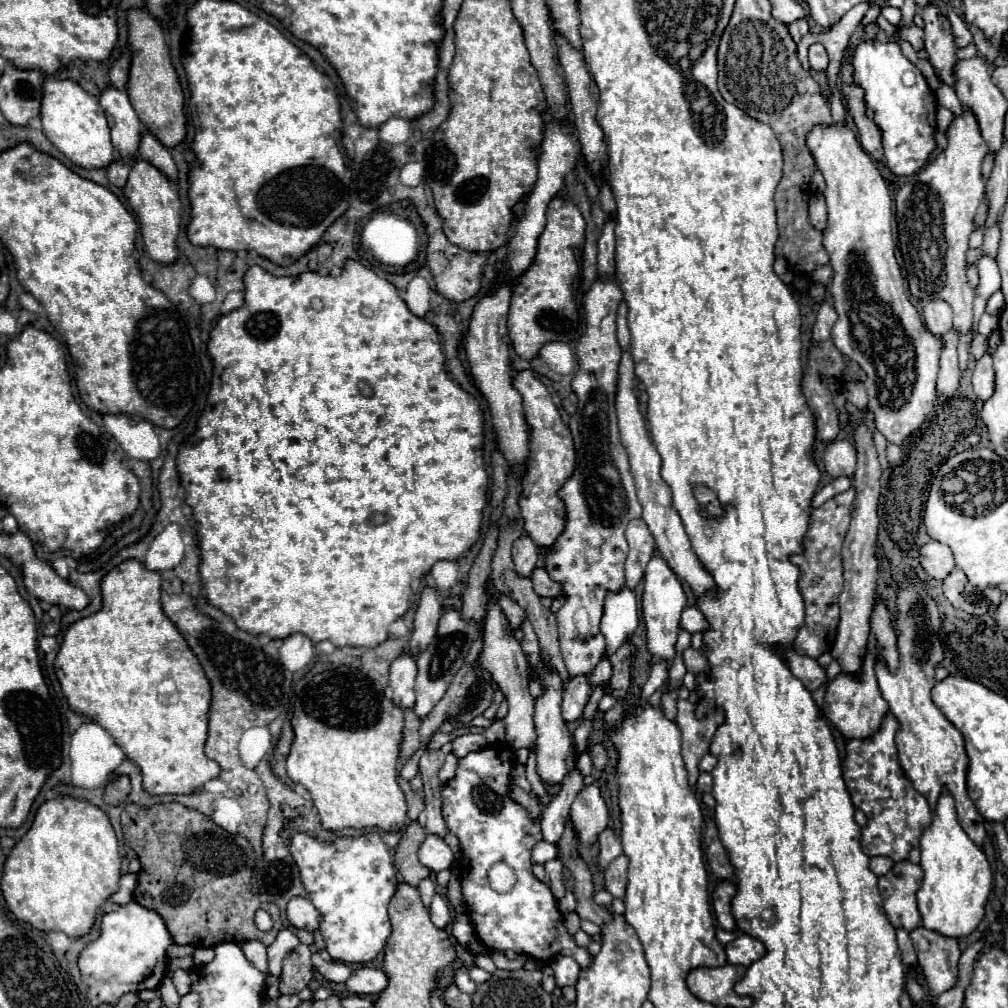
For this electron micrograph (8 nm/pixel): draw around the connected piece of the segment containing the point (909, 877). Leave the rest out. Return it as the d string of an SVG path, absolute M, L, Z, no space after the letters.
M910 861L896 863L890 873L878 879L878 889L884 899L884 911L894 927L912 931L920 925L916 907L916 891L922 881L922 867Z

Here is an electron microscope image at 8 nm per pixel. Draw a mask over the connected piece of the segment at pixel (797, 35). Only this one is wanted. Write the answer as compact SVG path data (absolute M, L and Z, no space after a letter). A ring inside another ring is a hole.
M798 19L798 21L790 23L790 25L788 25L788 31L790 31L792 39L798 43L804 35L808 35L808 23L806 23L806 19Z

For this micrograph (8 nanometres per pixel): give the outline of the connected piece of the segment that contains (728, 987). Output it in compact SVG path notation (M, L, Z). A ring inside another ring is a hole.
M724 965L716 969L698 967L686 977L688 989L700 1001L712 1003L714 1007L724 1007L724 999L734 995L732 987L738 979L738 969L734 965Z

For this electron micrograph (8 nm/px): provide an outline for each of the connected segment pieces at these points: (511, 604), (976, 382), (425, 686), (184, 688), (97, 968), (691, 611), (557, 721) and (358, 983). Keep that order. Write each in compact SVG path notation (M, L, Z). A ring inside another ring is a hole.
M502 595L502 597L498 599L498 603L500 603L500 607L502 607L504 615L508 617L508 621L510 621L512 629L518 629L518 627L520 627L520 623L526 619L524 609L522 609L522 607L512 599L512 597L506 597L506 595Z
M988 353L976 361L972 385L974 385L974 393L982 401L986 401L994 393L994 369L992 369L992 357Z
M444 607L440 617L440 627L436 631L436 639L428 645L426 651L422 651L416 657L418 663L418 677L416 677L416 705L414 713L422 719L430 713L430 709L442 699L446 689L450 687L456 671L464 665L464 659L476 639L480 639L482 627L476 623L476 619L464 619L462 613L456 607Z
M126 559L102 577L100 589L102 607L68 625L54 659L54 671L62 691L76 713L88 715L88 719L102 725L122 747L126 757L142 769L144 789L148 793L168 795L198 791L220 773L220 765L204 755L208 707L212 699L210 683L184 637L160 607L160 575L148 571L136 559Z
M134 901L102 915L100 935L78 955L78 969L88 987L88 1001L94 1007L102 1003L116 1005L130 991L156 989L166 975L166 949L170 943L172 937L160 915Z
M686 607L682 611L682 619L680 619L680 627L690 631L690 633L698 633L698 631L704 631L706 629L706 621L702 617L702 613L694 607Z
M548 667L540 669L542 673L542 685L544 685L544 695L536 699L536 711L534 711L534 723L536 723L536 771L546 787L556 787L562 785L564 775L572 769L572 761L576 757L576 751L572 751L572 731L566 727L566 721L562 719L560 713L560 703L562 703L562 691L564 683L562 679Z
M356 967L346 981L346 989L354 995L378 995L386 985L386 975L374 967Z

